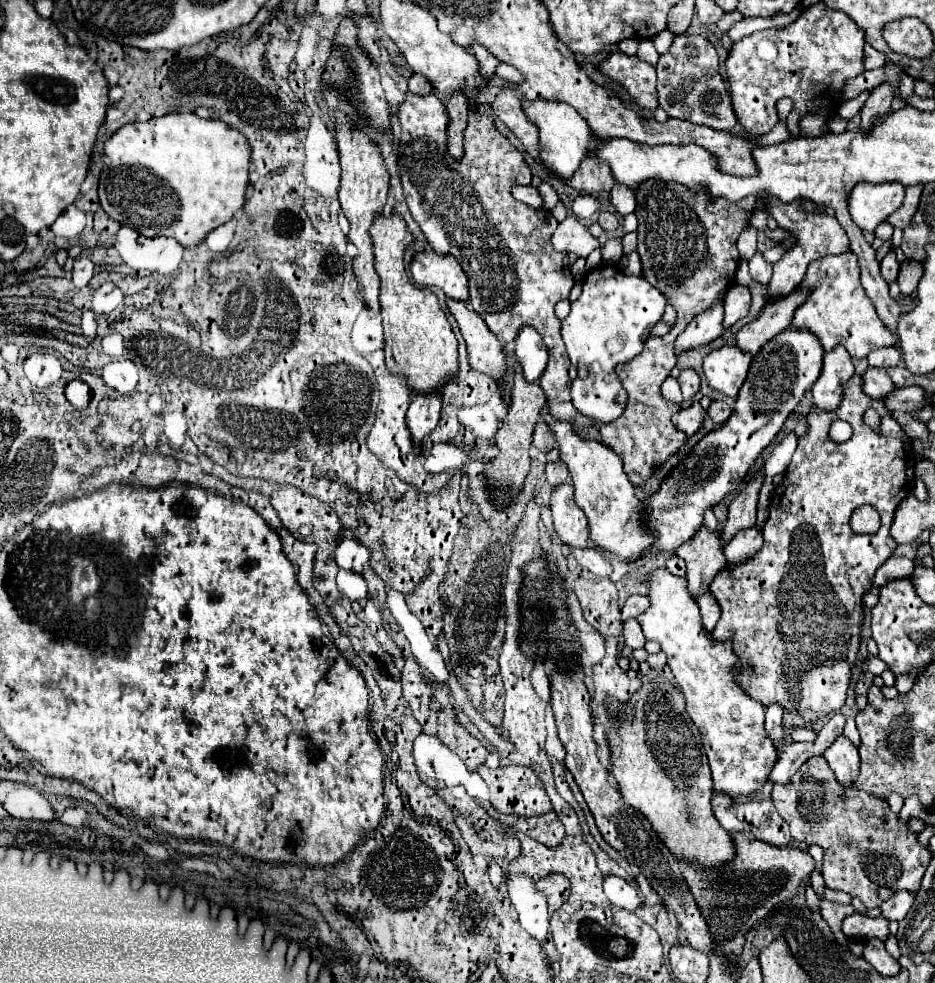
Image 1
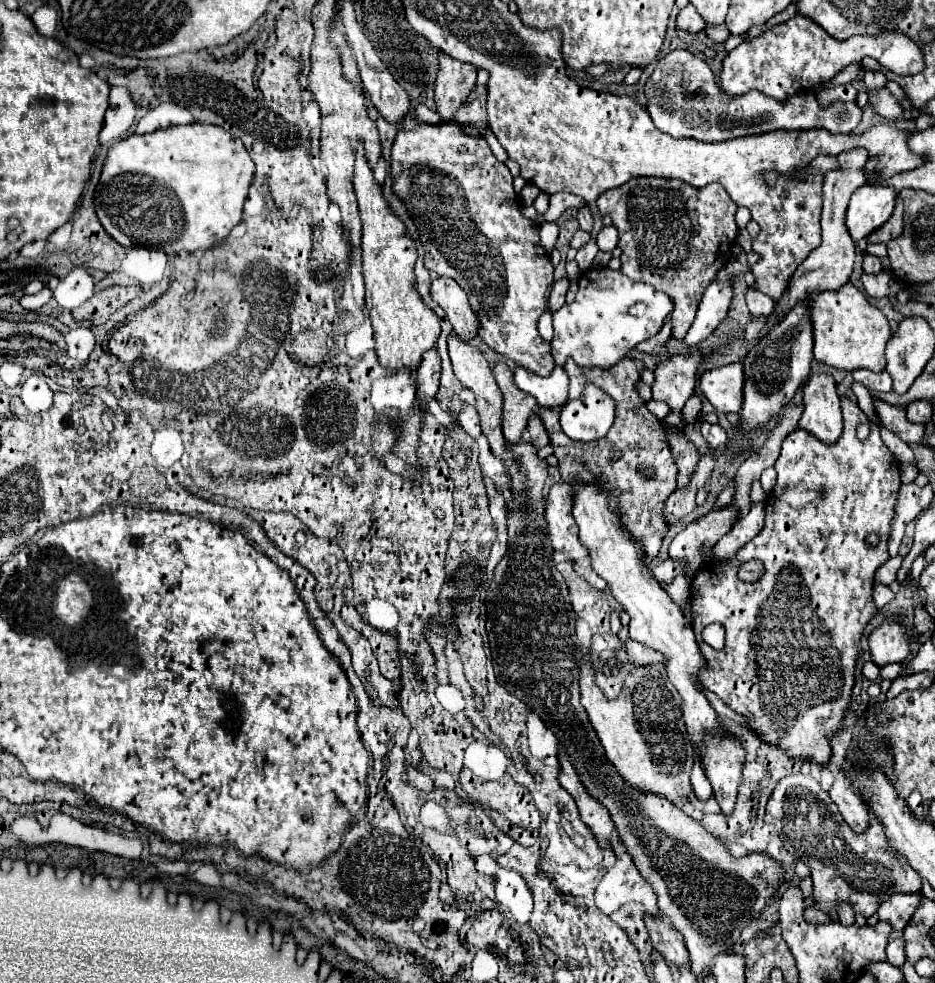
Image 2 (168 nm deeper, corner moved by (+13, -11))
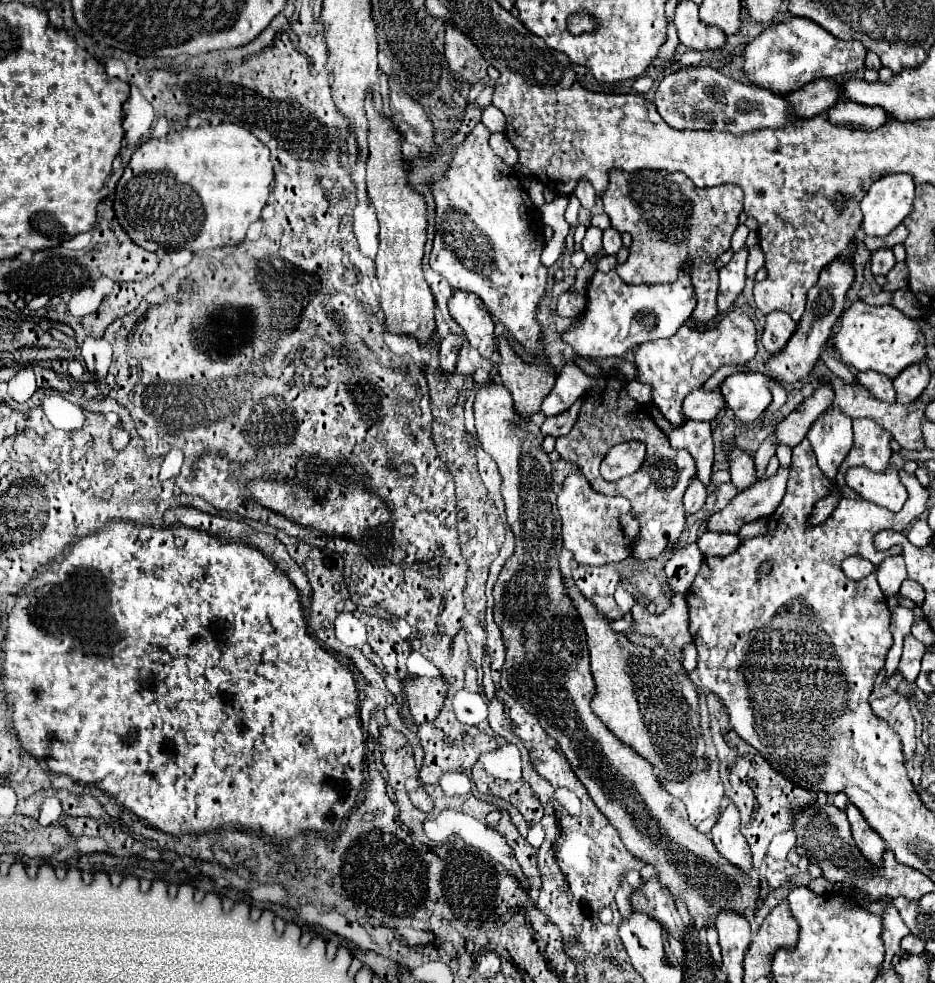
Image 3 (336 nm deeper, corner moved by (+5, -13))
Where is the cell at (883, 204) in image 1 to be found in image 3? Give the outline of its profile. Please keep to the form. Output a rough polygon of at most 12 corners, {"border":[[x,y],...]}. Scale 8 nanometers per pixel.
{"border":[[890,174],[860,202],[866,236],[890,234],[912,210],[914,180]]}

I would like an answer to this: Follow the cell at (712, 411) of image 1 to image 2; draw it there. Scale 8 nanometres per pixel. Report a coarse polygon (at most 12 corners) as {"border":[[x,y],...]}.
{"border":[[702,422],[702,436],[712,450],[726,444],[726,430]]}

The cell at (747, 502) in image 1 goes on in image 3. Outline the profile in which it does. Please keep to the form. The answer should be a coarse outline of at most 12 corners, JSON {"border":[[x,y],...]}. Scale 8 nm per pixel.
{"border":[[820,386],[774,430],[776,446],[794,448],[832,404]]}

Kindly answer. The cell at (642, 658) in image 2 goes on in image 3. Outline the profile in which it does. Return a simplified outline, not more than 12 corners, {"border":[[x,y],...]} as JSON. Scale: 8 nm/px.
{"border":[[676,593],[662,614],[636,602],[634,630],[656,640],[676,662],[692,642],[688,606]]}

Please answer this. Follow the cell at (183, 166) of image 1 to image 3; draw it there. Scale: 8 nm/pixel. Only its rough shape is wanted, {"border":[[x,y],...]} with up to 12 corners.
{"border":[[242,126],[136,148],[114,214],[150,252],[224,248],[274,170]]}

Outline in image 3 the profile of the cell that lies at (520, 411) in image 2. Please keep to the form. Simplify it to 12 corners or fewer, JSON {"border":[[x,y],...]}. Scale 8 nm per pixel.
{"border":[[500,338],[498,372],[514,410],[530,420],[550,394],[548,362],[524,364]]}

